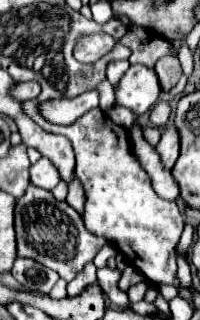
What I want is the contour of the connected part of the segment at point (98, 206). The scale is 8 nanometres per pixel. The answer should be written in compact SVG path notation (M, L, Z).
M24 105L24 113L32 117L44 131L66 135L72 141L76 151L78 179L86 191L82 213L86 229L114 243L152 283L172 283L178 287L174 247L180 239L184 219L174 201L158 197L158 193L152 189L148 173L140 165L136 153L132 153L128 131L112 123L100 109L90 109L72 125L60 125L60 129L54 129L54 123L40 115L38 105Z

